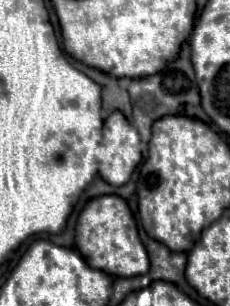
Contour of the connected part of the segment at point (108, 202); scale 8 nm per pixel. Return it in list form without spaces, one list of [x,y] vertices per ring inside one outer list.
[[[120,196],[92,198],[76,222],[76,248],[82,258],[110,276],[140,276],[148,272],[148,254],[138,238],[138,228],[128,204]]]

